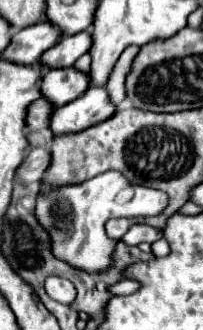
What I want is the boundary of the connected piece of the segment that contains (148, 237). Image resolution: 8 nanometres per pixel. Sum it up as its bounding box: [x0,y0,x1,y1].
[122,225,163,247]

